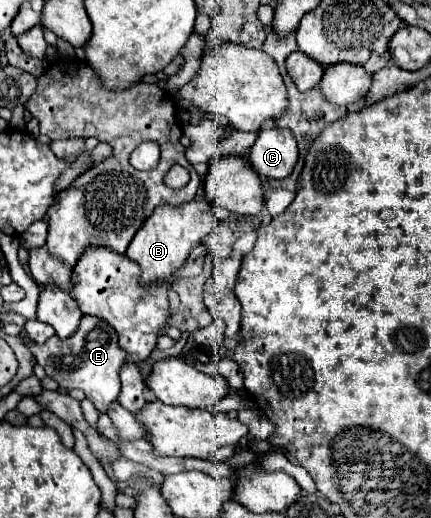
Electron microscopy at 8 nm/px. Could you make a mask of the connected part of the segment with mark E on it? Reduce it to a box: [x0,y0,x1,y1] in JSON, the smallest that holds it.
[31,316,127,412]

